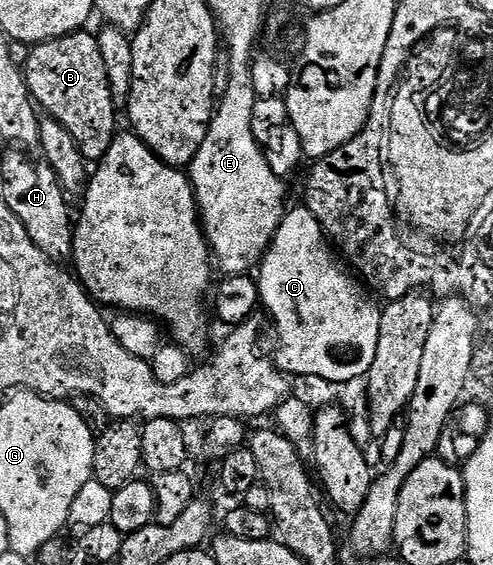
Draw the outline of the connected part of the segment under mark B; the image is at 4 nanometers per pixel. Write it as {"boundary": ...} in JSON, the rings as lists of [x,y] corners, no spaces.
{"boundary":[[[85,33],[65,34],[34,45],[29,59],[23,62],[23,73],[34,103],[44,113],[46,110],[73,137],[74,144],[81,149],[82,159],[90,158],[90,163],[96,164],[107,148],[111,148],[113,136],[118,133],[119,110],[113,102],[97,39],[92,33]]]}

